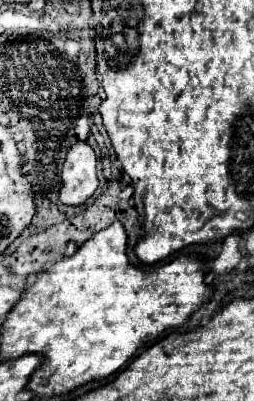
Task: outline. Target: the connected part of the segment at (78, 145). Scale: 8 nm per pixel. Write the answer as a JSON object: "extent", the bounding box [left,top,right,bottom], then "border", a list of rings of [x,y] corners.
{"extent":[60,140,98,206],"border":[[[76,140],[68,150],[64,168],[62,168],[62,188],[60,200],[70,206],[84,204],[98,188],[96,178],[98,158],[92,146],[84,140]]]}

